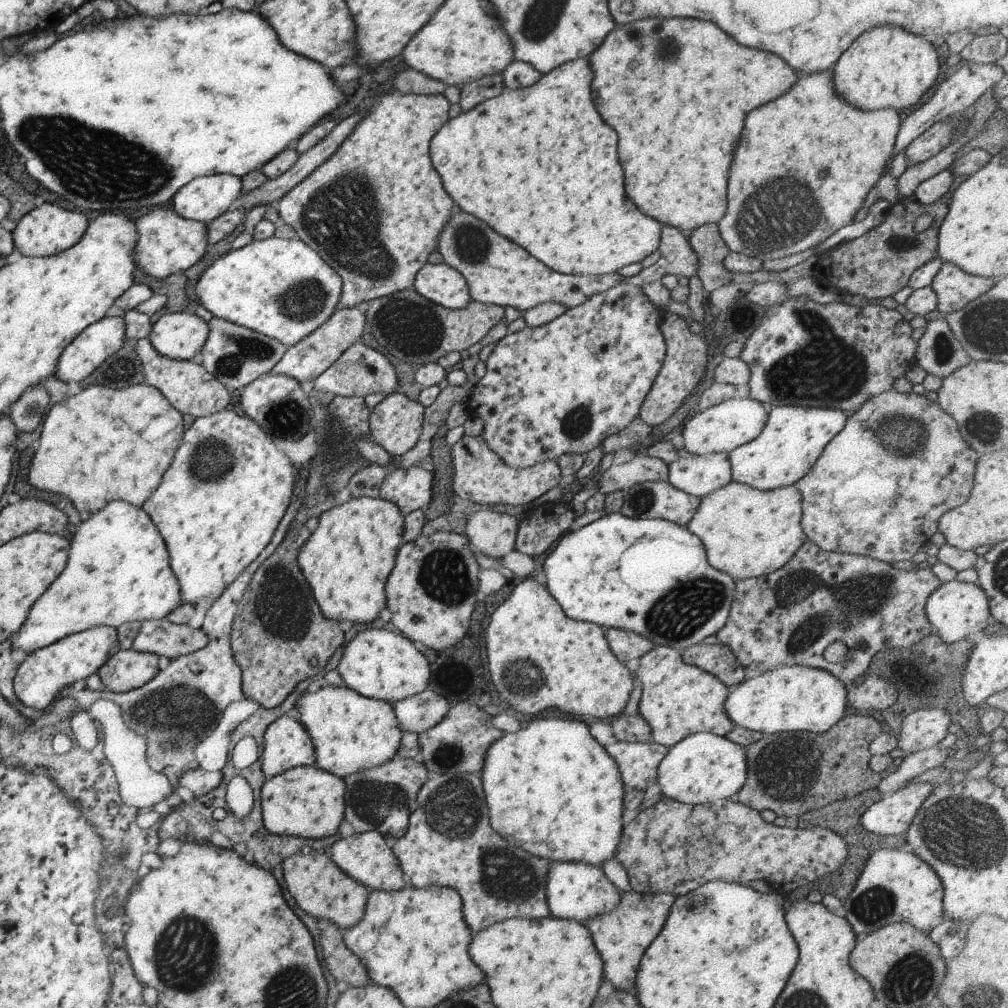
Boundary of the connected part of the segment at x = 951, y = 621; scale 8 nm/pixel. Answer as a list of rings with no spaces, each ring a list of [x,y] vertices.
[[[953,579],[948,582],[941,583],[928,597],[924,606],[927,620],[933,628],[933,635],[941,637],[943,642],[959,642],[961,639],[968,638],[975,632],[985,631],[987,626],[987,618],[990,615],[990,604],[988,603],[986,594],[983,589],[976,583],[959,582]]]

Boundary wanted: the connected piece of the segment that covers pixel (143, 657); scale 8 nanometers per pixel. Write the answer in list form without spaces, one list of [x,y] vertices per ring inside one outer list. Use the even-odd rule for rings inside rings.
[[[119,649],[96,672],[106,690],[126,693],[142,687],[159,672],[157,658],[153,653]]]

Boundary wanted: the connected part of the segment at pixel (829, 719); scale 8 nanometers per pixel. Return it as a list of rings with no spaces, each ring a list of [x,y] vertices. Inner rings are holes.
[[[785,665],[745,678],[728,690],[723,708],[733,725],[761,734],[824,733],[843,718],[847,705],[846,688],[834,674],[813,667]]]

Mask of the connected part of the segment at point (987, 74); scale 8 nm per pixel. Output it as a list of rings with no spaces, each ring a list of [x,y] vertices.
[[[966,62],[956,72],[945,80],[939,82],[939,86],[935,88],[935,92],[931,94],[929,100],[921,101],[911,114],[908,114],[905,120],[899,123],[899,128],[894,142],[892,155],[895,155],[914,139],[917,138],[924,130],[927,130],[935,122],[946,119],[947,117],[955,116],[963,112],[967,107],[973,106],[973,102],[983,94],[986,90],[994,87],[1005,73],[998,65],[980,65]]]

